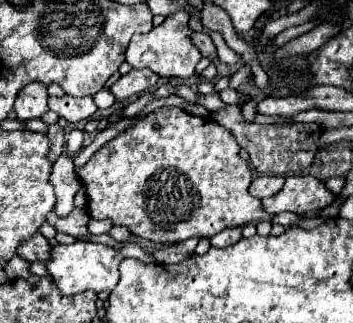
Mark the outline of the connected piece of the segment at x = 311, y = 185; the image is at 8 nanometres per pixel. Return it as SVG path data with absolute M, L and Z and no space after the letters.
M286 177L284 187L268 197L262 199L262 209L270 215L290 211L290 213L308 213L314 209L322 209L334 201L334 195L324 187L322 181L316 177Z

